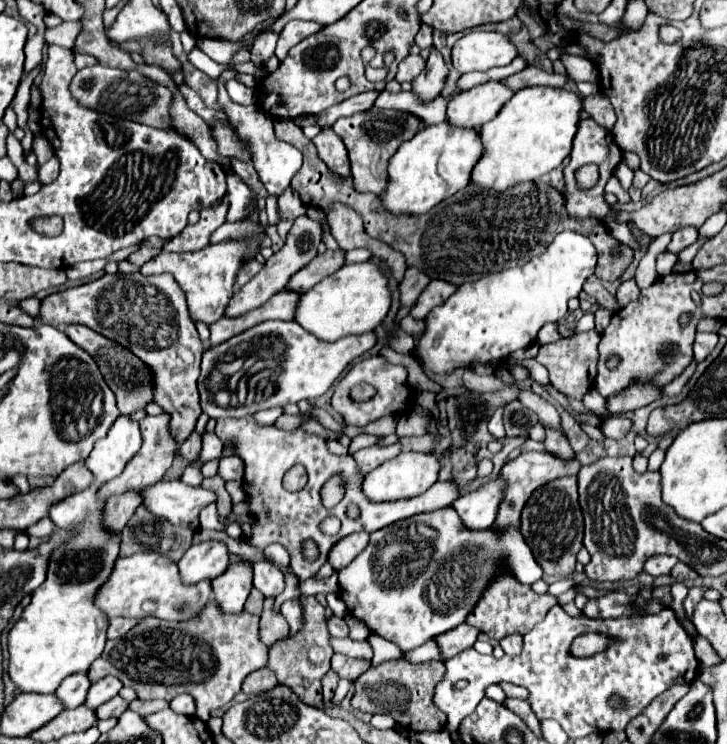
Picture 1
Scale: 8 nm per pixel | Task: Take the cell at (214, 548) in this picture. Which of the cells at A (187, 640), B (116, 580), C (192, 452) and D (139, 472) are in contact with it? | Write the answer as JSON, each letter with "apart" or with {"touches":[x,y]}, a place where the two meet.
{"A":"apart","B":{"touches":[187,584]},"C":"apart","D":"apart"}

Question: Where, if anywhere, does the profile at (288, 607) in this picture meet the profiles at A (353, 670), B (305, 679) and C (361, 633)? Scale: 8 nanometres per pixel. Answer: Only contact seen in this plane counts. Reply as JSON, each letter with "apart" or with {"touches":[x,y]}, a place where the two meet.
{"A":"apart","B":{"touches":[304,619]},"C":"apart"}

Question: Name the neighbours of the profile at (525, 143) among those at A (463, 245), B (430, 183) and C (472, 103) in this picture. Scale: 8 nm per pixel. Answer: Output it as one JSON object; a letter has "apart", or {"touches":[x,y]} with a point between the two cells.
{"A":{"touches":[508,189]},"B":{"touches":[480,157]},"C":{"touches":[497,112]}}

